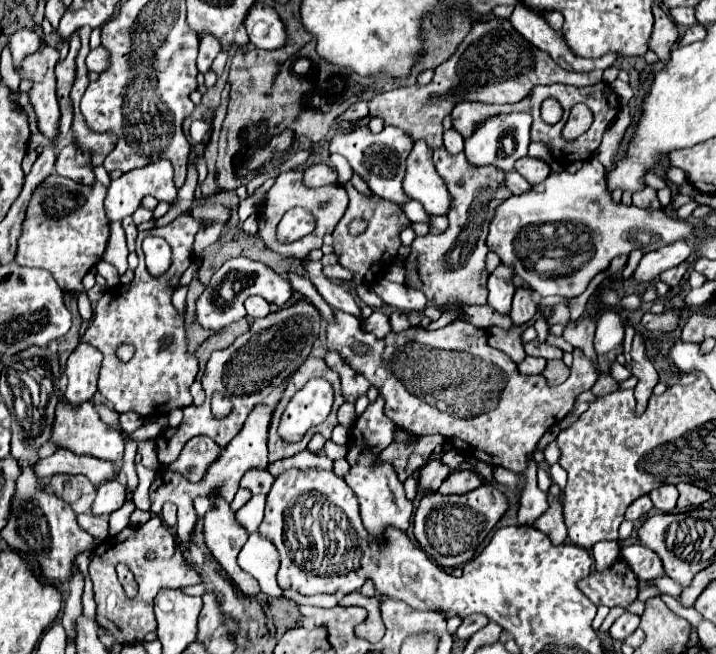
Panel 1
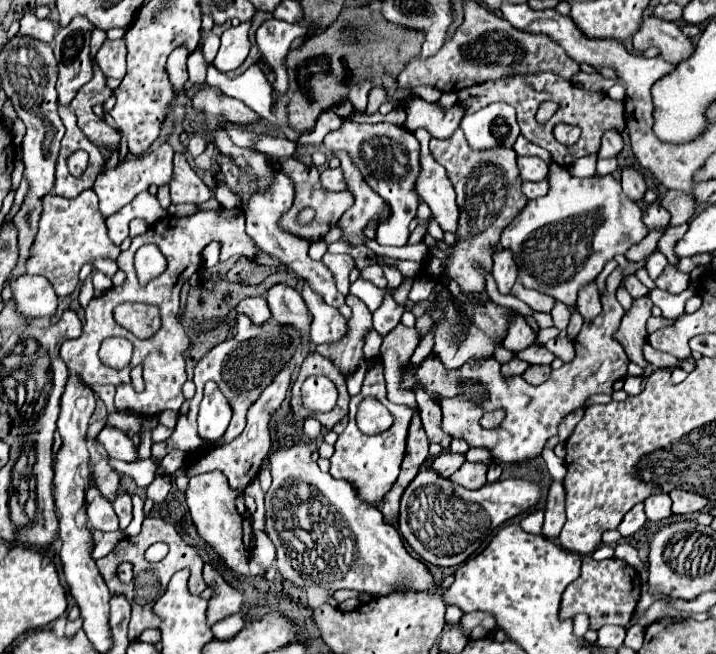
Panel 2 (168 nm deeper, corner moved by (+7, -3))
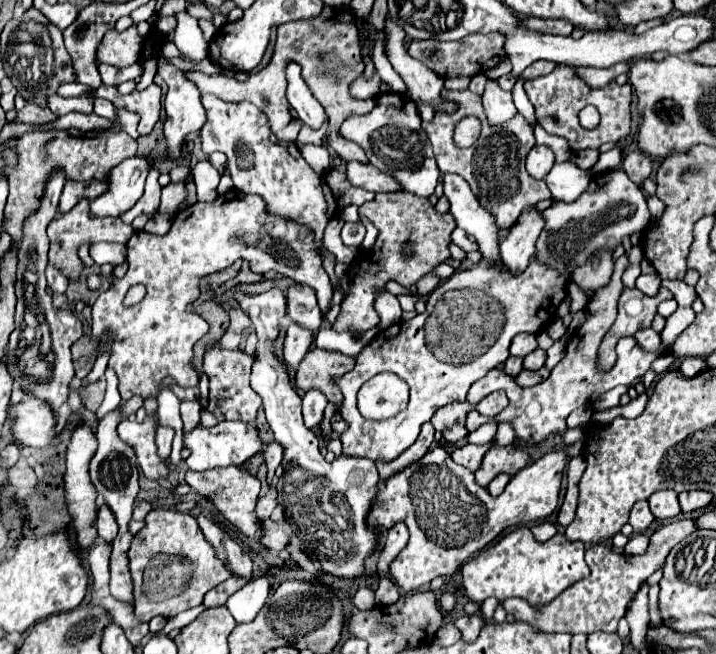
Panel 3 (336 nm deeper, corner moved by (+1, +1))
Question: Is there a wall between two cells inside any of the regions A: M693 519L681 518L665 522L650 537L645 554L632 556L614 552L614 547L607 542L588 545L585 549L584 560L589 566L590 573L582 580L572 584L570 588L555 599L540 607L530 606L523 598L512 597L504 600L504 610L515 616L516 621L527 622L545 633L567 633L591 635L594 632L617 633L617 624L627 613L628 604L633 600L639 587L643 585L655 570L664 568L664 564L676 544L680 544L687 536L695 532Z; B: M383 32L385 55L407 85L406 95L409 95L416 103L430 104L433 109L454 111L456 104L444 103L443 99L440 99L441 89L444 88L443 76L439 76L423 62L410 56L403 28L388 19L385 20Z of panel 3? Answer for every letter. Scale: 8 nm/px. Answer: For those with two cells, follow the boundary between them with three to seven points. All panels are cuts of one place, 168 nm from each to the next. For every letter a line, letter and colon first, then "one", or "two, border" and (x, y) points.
A: one
B: one

